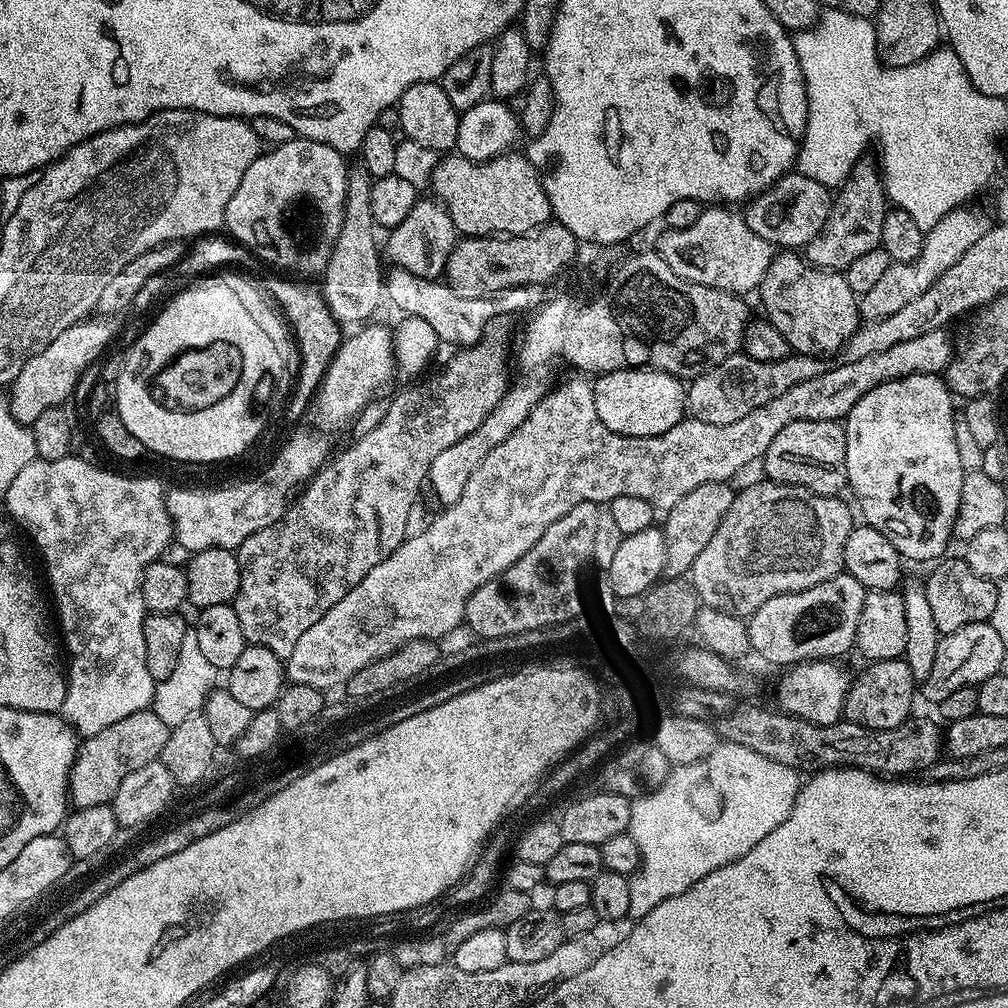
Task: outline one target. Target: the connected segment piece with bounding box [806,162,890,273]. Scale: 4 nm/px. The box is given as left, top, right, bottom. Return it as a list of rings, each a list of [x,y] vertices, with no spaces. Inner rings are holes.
[[[861,162],[852,169],[847,180],[840,185],[832,201],[830,218],[806,249],[806,259],[815,268],[843,273],[855,260],[871,254],[881,247],[882,222],[886,218],[890,201],[884,195],[882,172],[875,163]]]

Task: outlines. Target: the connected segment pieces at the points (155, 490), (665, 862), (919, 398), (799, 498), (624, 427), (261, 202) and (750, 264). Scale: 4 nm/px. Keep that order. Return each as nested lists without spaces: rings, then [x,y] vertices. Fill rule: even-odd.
[[[70,454],[66,458],[57,460],[34,459],[14,477],[14,482],[10,482],[10,490],[2,497],[2,504],[13,525],[24,527],[23,535],[36,543],[36,548],[40,551],[40,556],[44,559],[44,572],[48,575],[48,584],[52,587],[52,600],[56,603],[54,616],[60,619],[60,628],[64,631],[64,644],[66,656],[72,659],[72,665],[67,665],[66,675],[68,678],[68,693],[64,699],[62,715],[73,729],[81,737],[87,738],[98,734],[98,730],[106,730],[106,726],[114,726],[114,722],[121,721],[122,718],[129,717],[130,714],[151,709],[152,701],[156,699],[157,681],[150,678],[150,670],[146,670],[146,634],[144,633],[144,617],[146,609],[144,607],[144,596],[140,593],[140,583],[144,577],[144,572],[150,565],[157,563],[160,556],[171,545],[174,540],[172,531],[172,519],[168,513],[168,502],[166,499],[166,488],[163,488],[156,480],[151,480],[148,476],[123,476],[120,472],[111,472],[108,468],[99,468],[96,464],[91,464],[88,460],[79,460],[76,454]]]
[[[731,742],[717,743],[716,749],[704,760],[693,764],[678,764],[668,775],[659,781],[653,792],[645,796],[637,795],[632,800],[630,810],[630,826],[628,833],[638,842],[640,851],[640,869],[630,879],[630,910],[627,919],[635,922],[642,919],[658,902],[666,898],[674,898],[674,894],[682,894],[694,886],[706,874],[742,858],[774,826],[786,822],[792,813],[796,796],[800,792],[802,776],[797,769],[782,766],[782,762],[774,762],[754,750],[741,744]]]
[[[914,374],[906,378],[898,378],[897,380],[887,380],[884,384],[874,386],[874,390],[870,390],[862,398],[858,398],[858,402],[854,402],[854,406],[848,411],[842,423],[844,425],[844,433],[846,434],[846,474],[848,475],[847,487],[852,488],[852,492],[856,495],[856,500],[860,503],[860,512],[863,523],[869,524],[874,530],[878,530],[882,534],[886,534],[886,538],[890,538],[890,542],[894,542],[894,546],[900,551],[901,557],[912,560],[932,560],[943,557],[944,552],[948,548],[948,539],[953,539],[954,529],[956,526],[956,515],[958,514],[958,506],[960,505],[960,495],[962,494],[962,482],[966,475],[966,467],[960,461],[960,444],[956,441],[956,424],[958,428],[958,420],[952,417],[952,400],[954,401],[954,393],[948,387],[945,377],[940,374]]]
[[[767,478],[761,481],[761,484],[752,484],[736,492],[736,500],[726,518],[722,518],[718,530],[714,530],[714,538],[710,538],[706,550],[694,558],[690,573],[701,605],[716,608],[719,612],[731,612],[741,618],[751,617],[758,606],[762,606],[762,602],[770,602],[770,598],[801,592],[810,586],[818,586],[818,582],[841,575],[846,538],[854,526],[852,512],[840,496],[814,494],[797,484],[779,484]]]
[[[623,368],[605,372],[595,377],[592,384],[594,406],[598,409],[598,418],[623,436],[657,436],[679,424],[686,416],[686,384],[679,376],[658,372],[655,368]]]
[[[297,138],[285,144],[275,145],[271,150],[261,151],[254,162],[250,162],[250,170],[242,174],[242,182],[238,182],[238,190],[234,190],[234,198],[230,198],[230,206],[226,206],[224,215],[224,228],[227,235],[239,245],[243,245],[255,257],[257,261],[265,260],[268,264],[273,264],[276,270],[284,274],[295,274],[300,278],[316,278],[323,273],[324,267],[330,262],[330,254],[334,250],[334,242],[338,242],[338,230],[342,230],[342,214],[344,213],[344,203],[348,193],[348,169],[349,165],[344,164],[345,157],[334,150],[328,144],[314,142]]]
[[[728,206],[705,207],[698,222],[686,226],[686,230],[665,227],[663,231],[660,241],[654,244],[655,251],[660,253],[674,274],[695,284],[723,292],[755,293],[772,265],[773,245],[758,238],[758,234],[746,226],[743,215]]]

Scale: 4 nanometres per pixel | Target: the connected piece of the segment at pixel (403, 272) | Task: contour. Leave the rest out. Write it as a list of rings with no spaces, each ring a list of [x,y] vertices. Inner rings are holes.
[[[392,266],[389,269],[384,277],[387,303],[392,303],[404,316],[422,318],[422,322],[427,322],[430,330],[434,330],[441,345],[453,344],[451,347],[456,350],[472,347],[484,337],[486,322],[490,322],[498,314],[495,299],[462,298],[462,294],[454,294],[447,283],[439,279],[427,280],[418,274],[410,274],[410,270],[405,268]]]

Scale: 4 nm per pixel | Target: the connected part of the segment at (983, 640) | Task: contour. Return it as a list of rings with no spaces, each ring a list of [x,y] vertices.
[[[989,622],[962,626],[962,630],[941,635],[938,654],[934,656],[934,667],[922,681],[922,696],[939,702],[949,694],[954,694],[954,690],[979,686],[983,680],[1000,672],[1005,649],[1003,639]]]

